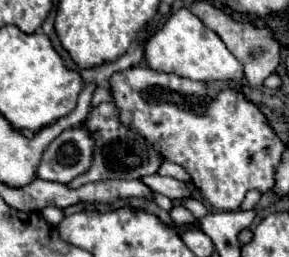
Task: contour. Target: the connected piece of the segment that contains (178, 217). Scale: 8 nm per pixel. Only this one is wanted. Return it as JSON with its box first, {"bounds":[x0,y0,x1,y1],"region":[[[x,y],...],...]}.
{"bounds":[172,208,198,224],"region":[[[172,208],[172,220],[176,224],[196,224],[198,220],[192,216],[192,212],[184,210],[184,208]]]}

